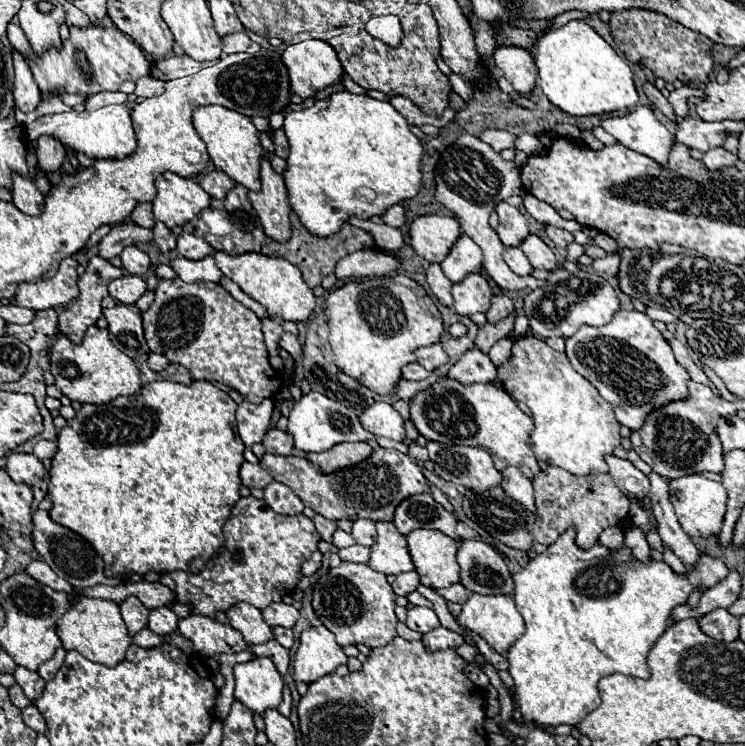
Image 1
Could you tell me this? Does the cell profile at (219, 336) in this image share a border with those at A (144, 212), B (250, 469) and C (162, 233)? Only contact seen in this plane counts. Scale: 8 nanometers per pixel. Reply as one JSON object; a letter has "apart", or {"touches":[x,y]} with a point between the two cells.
{"A":"apart","B":"apart","C":"apart"}

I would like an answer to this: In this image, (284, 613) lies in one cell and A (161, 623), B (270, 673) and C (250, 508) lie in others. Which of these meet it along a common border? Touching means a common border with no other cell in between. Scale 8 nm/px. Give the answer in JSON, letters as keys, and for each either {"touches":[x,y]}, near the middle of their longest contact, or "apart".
{"A":"apart","B":"apart","C":{"touches":[271,603]}}

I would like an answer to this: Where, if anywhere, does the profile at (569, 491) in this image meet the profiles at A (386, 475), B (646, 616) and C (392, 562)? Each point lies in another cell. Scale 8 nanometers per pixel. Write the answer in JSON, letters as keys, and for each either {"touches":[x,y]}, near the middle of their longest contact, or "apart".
{"A":"apart","B":{"touches":[574,539]},"C":"apart"}

